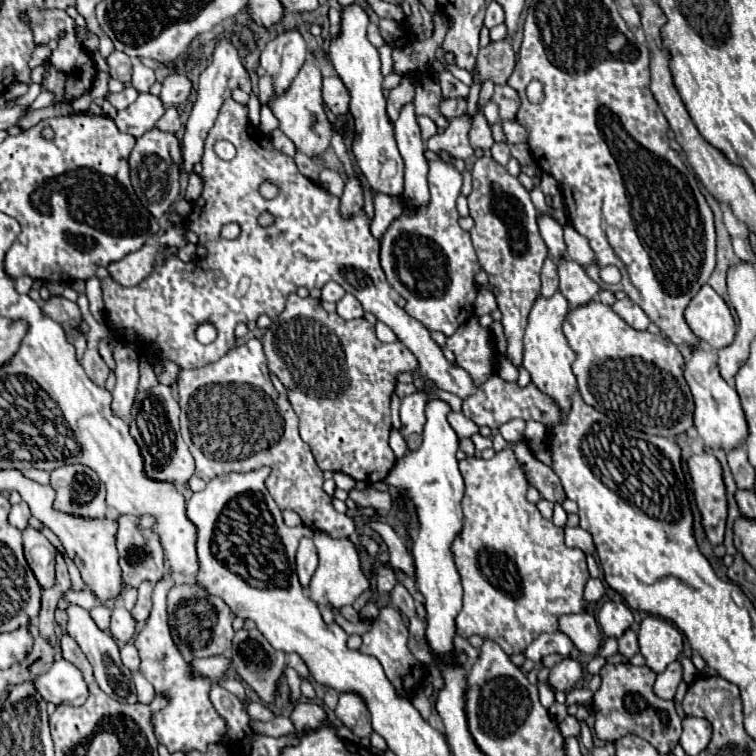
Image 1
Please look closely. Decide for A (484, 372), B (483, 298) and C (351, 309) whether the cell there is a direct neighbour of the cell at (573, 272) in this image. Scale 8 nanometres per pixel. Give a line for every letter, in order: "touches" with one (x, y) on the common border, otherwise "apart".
A: apart
B: apart
C: apart

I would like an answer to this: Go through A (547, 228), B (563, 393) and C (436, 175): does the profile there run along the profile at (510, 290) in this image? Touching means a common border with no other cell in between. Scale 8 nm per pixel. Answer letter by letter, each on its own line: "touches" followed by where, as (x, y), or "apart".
A: touches (541, 235)
B: touches (524, 331)
C: touches (474, 250)

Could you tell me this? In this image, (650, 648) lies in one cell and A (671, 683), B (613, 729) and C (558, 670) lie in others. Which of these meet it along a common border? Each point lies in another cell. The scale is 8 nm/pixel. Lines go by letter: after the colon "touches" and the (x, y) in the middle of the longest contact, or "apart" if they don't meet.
A: touches (667, 666)
B: touches (651, 669)
C: apart

